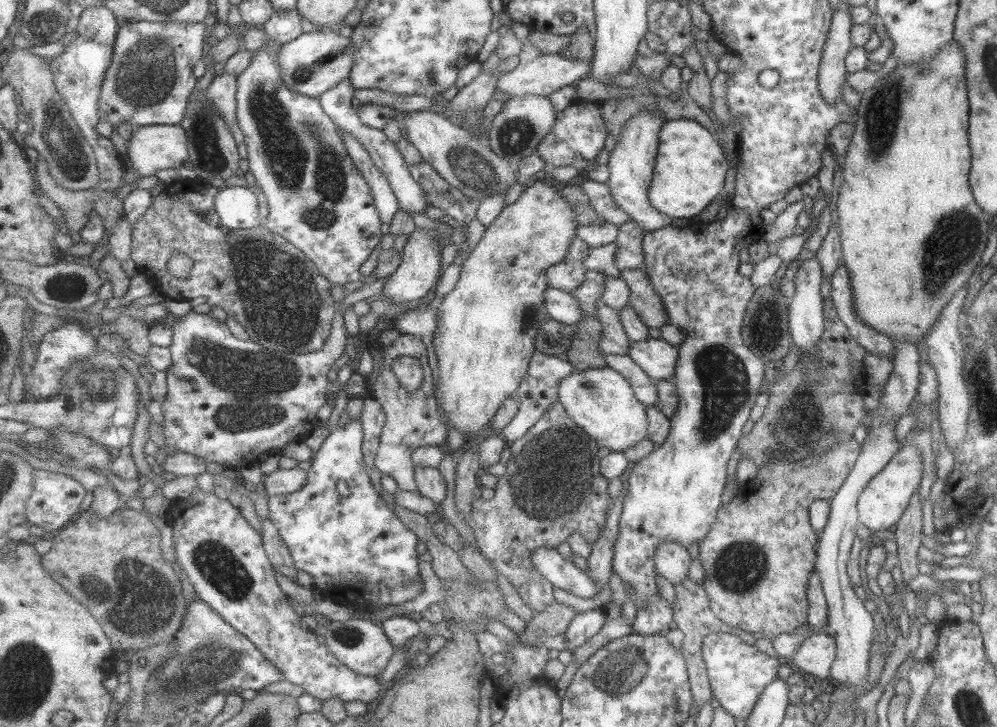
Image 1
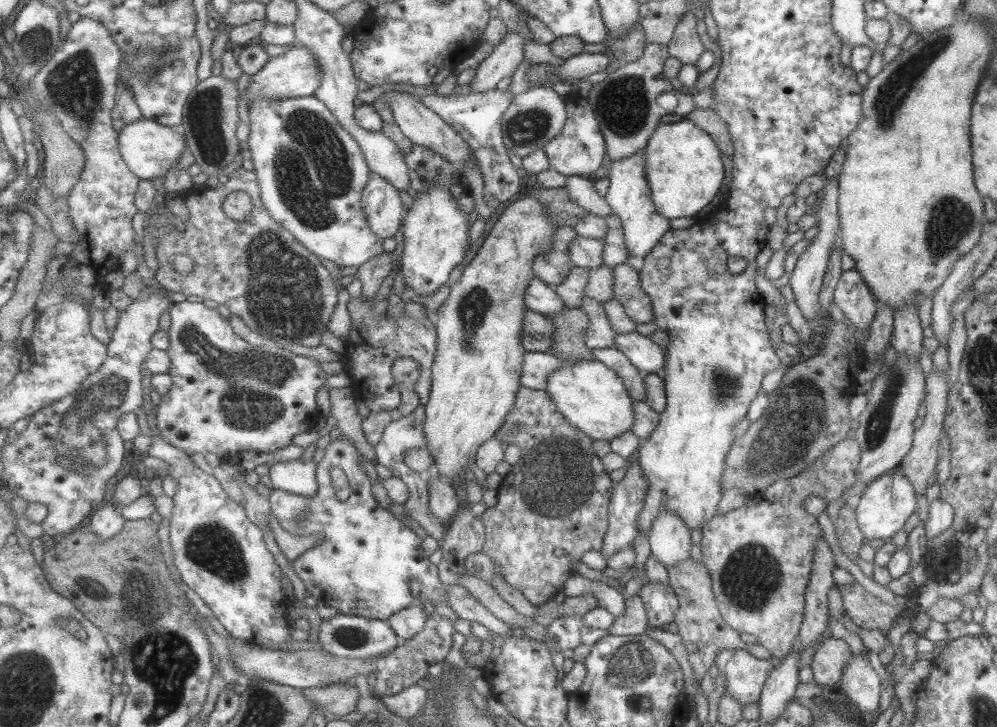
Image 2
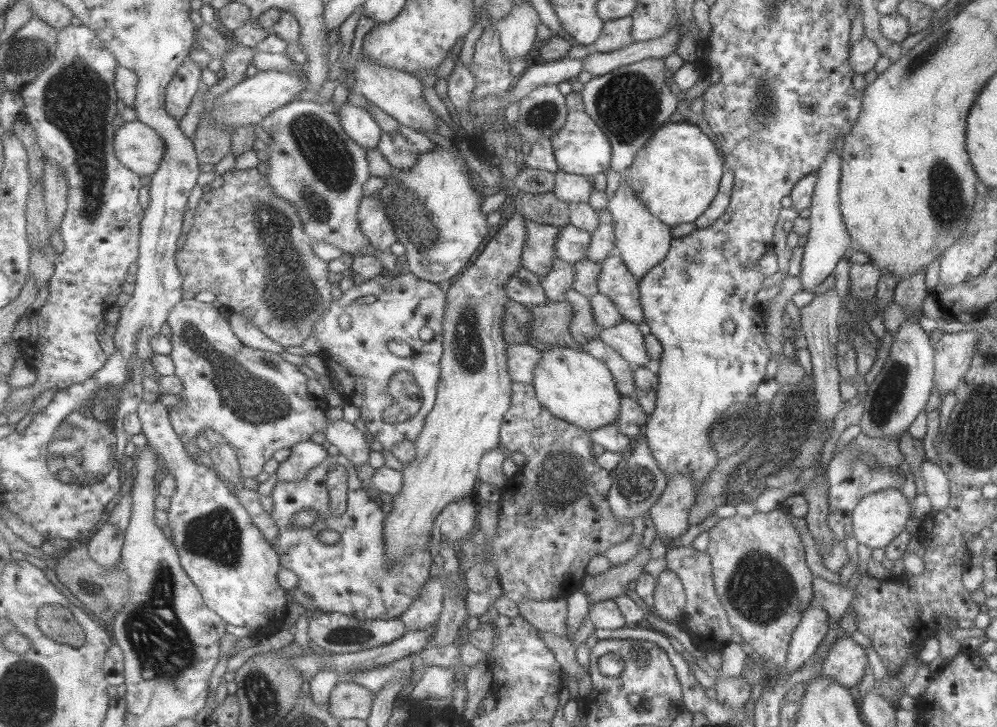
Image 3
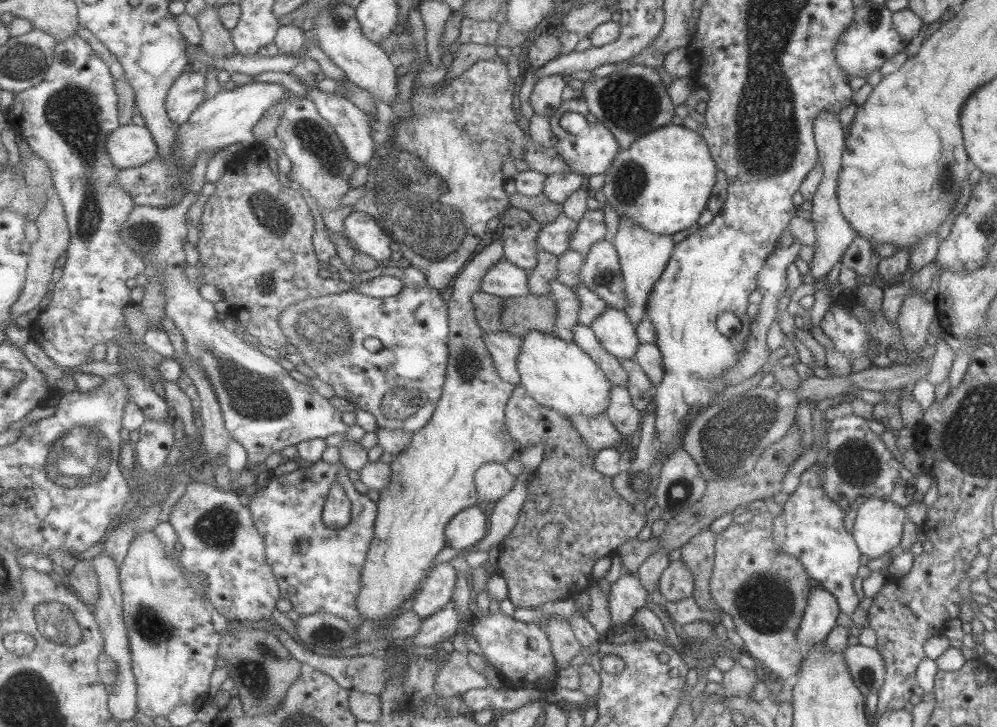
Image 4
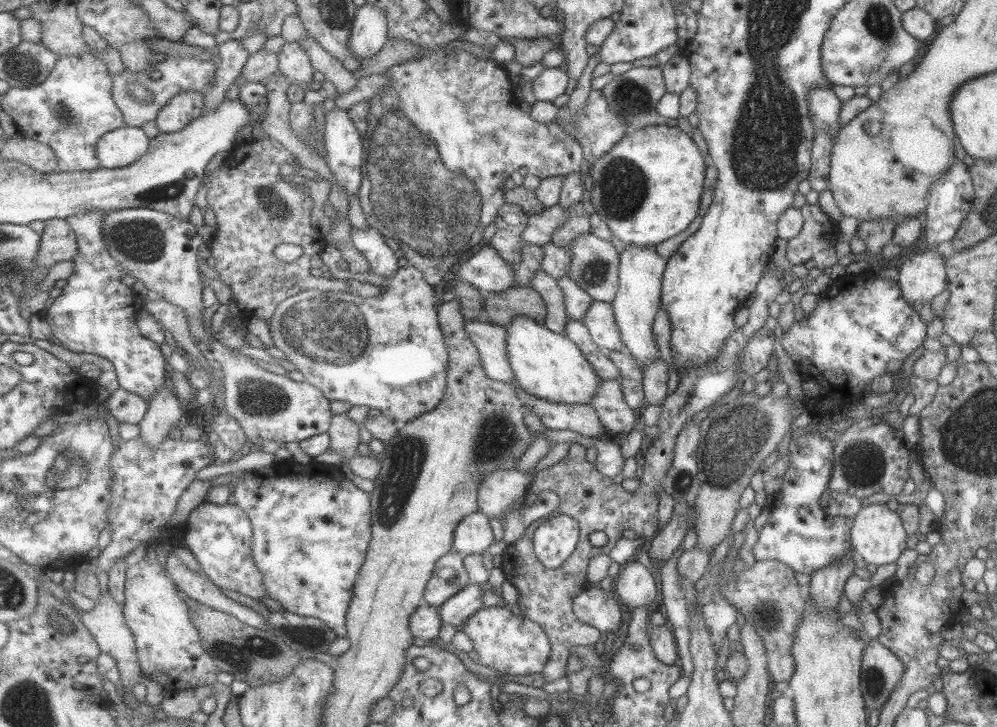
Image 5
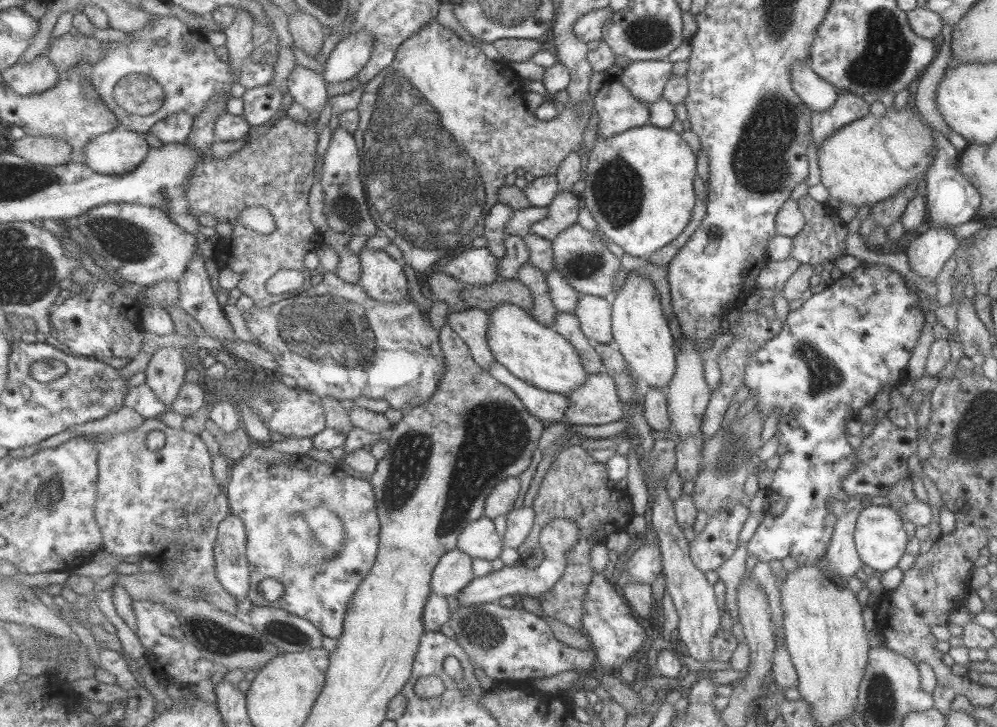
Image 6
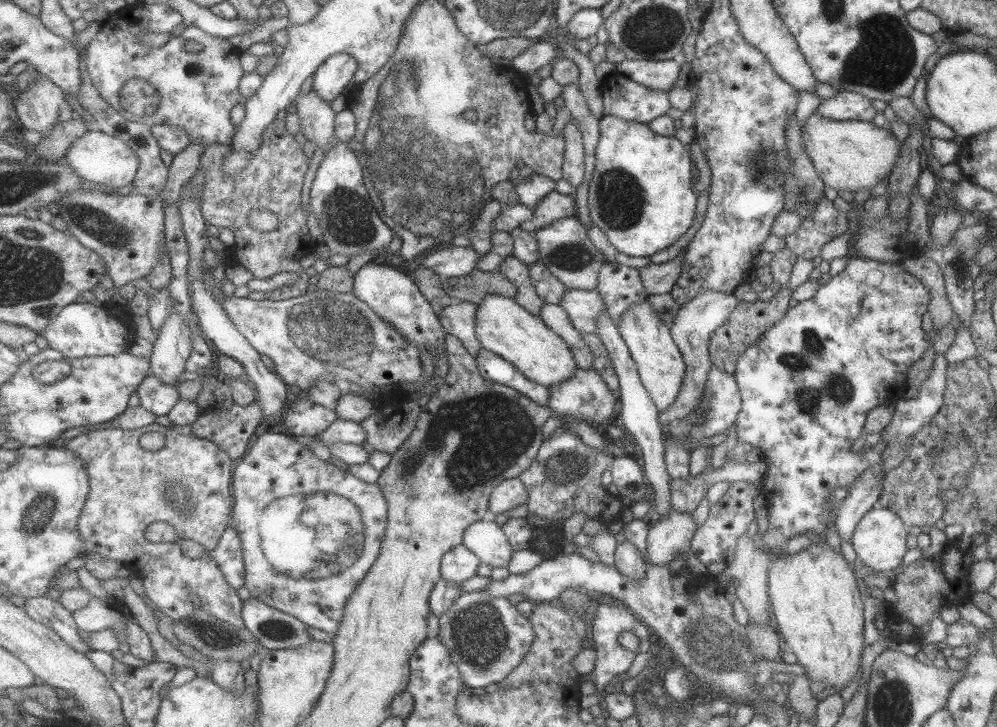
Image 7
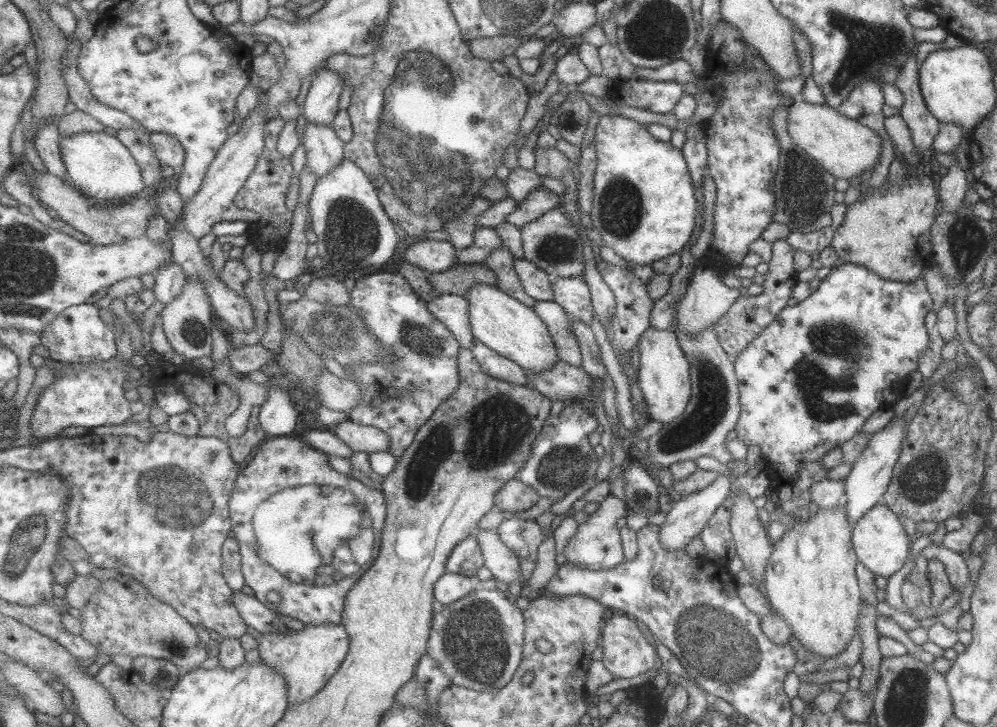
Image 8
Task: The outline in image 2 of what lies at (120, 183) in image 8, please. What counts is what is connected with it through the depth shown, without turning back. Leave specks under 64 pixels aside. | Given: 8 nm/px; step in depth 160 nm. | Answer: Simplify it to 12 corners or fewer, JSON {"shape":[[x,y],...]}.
{"shape":[[143,117],[124,124],[125,164],[154,180],[168,175],[188,141],[181,127]]}

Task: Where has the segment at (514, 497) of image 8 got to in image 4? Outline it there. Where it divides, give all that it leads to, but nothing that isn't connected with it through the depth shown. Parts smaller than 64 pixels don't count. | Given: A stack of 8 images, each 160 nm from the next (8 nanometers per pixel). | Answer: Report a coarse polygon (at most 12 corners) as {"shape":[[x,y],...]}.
{"shape":[[506,463],[484,464],[476,473],[481,504],[513,490],[518,476]]}

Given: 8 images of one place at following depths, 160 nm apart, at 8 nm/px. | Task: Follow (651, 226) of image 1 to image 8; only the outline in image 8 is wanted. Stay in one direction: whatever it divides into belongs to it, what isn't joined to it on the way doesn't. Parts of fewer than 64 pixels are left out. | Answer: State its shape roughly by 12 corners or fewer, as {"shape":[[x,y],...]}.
{"shape":[[677,334],[639,336],[637,383],[649,418],[670,423],[690,397]]}

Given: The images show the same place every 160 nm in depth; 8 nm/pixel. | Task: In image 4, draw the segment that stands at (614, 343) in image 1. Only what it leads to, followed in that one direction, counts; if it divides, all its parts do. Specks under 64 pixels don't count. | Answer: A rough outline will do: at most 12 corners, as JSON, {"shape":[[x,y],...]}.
{"shape":[[551,281],[558,304],[555,336],[573,341],[580,300],[568,284]]}

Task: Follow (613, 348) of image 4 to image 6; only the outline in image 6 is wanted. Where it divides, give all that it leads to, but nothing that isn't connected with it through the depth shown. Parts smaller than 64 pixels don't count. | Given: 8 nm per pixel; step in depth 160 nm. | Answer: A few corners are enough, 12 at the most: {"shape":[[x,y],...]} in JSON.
{"shape":[[580,294],[574,315],[591,343],[613,345],[610,298]]}

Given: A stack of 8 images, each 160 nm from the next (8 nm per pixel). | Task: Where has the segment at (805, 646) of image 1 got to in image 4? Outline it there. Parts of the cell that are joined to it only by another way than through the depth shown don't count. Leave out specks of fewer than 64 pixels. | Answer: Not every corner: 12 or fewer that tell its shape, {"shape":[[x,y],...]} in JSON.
{"shape":[[861,642],[842,657],[861,695],[877,692],[885,670],[876,648]]}

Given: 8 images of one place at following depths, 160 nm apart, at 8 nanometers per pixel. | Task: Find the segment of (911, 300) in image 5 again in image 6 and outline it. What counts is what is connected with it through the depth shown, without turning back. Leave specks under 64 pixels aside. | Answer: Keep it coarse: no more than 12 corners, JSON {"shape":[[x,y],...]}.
{"shape":[[930,227],[903,253],[909,269],[935,285],[958,246],[953,230]]}

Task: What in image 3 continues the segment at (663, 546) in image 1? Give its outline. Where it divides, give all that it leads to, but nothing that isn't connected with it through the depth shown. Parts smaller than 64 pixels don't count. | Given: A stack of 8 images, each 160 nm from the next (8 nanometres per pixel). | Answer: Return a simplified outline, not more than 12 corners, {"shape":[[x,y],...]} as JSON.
{"shape":[[673,475],[649,508],[655,538],[677,541],[688,528],[697,487]]}

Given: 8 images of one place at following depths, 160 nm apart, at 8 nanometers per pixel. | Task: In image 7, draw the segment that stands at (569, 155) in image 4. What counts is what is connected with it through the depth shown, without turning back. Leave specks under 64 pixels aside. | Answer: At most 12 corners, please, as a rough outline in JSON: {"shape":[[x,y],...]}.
{"shape":[[619,72],[600,80],[602,114],[648,123],[670,106]]}

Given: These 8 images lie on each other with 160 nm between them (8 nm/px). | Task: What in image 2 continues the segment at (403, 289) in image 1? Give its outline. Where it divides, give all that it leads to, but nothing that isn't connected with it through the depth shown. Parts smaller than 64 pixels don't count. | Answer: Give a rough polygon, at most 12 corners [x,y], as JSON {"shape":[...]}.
{"shape":[[440,184],[413,199],[400,272],[433,294],[465,260],[470,226]]}

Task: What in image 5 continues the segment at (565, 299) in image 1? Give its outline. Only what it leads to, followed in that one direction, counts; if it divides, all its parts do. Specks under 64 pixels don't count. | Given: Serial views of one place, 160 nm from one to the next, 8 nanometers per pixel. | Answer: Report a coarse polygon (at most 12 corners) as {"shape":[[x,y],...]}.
{"shape":[[488,244],[456,276],[483,294],[517,285],[515,267]]}

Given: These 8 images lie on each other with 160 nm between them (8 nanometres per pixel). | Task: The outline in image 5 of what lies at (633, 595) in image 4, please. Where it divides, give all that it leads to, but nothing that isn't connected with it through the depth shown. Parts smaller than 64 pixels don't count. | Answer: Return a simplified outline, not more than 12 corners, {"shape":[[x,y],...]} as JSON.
{"shape":[[636,558],[621,566],[612,589],[629,613],[657,596]]}

